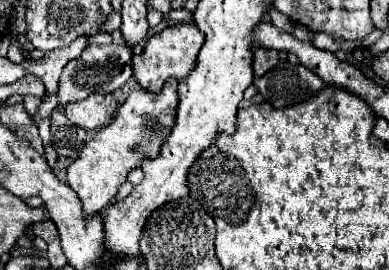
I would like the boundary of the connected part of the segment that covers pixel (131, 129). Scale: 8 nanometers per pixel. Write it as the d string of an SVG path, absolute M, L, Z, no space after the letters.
M169 78L163 90L153 94L145 90L129 92L127 100L119 106L113 122L101 128L81 150L81 156L67 168L67 184L77 192L83 204L83 216L91 218L99 214L115 198L119 186L127 180L131 168L141 166L145 158L155 158L161 152L161 144L173 128L177 110L177 80Z

